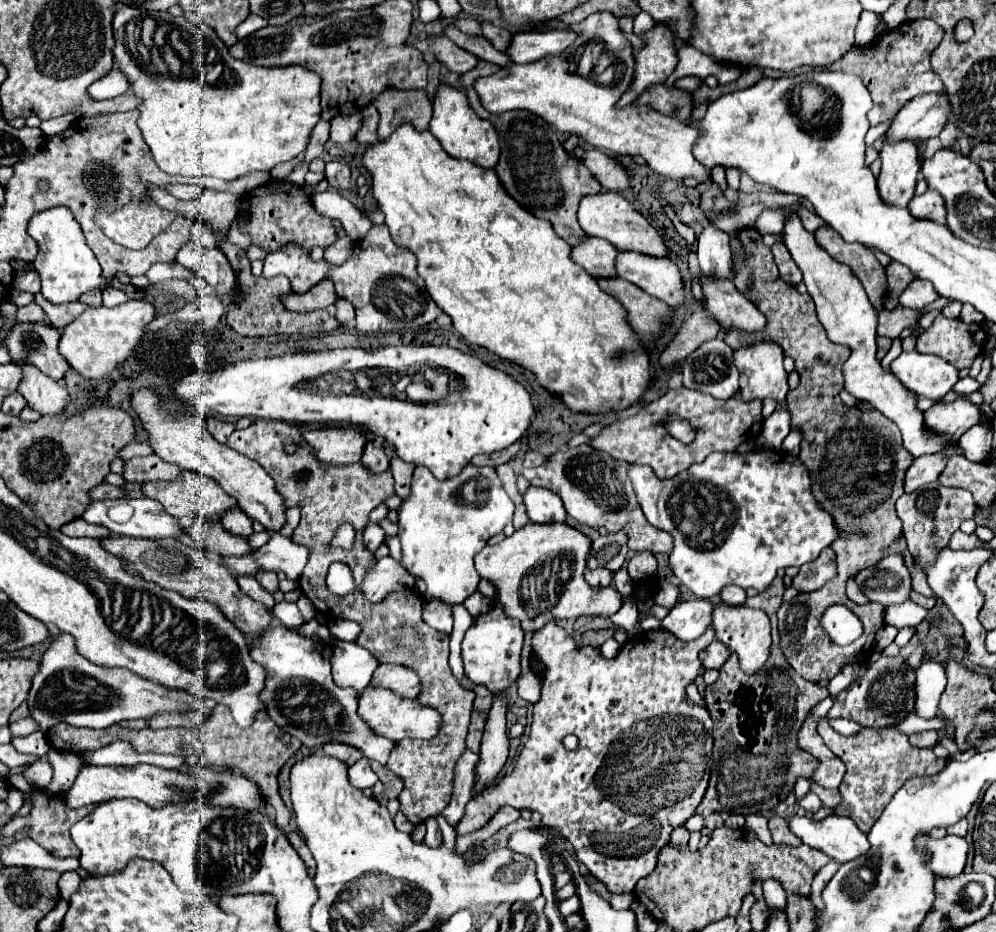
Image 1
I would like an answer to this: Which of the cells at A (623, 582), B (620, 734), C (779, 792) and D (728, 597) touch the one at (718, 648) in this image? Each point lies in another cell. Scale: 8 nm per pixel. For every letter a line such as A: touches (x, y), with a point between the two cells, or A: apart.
A: apart
B: touches (702, 650)
C: touches (725, 661)
D: apart

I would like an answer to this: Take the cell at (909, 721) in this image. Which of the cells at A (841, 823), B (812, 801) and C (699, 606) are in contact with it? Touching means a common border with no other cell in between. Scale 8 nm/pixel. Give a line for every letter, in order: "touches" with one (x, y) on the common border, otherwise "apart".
A: apart
B: apart
C: apart

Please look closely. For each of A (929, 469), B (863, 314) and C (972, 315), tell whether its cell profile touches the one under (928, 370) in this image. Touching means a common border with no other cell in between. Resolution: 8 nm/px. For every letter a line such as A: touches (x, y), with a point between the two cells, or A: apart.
A: apart
B: touches (903, 384)
C: apart

